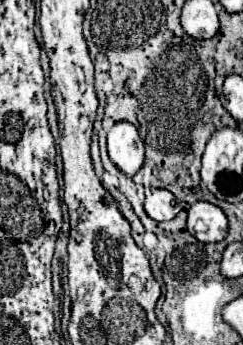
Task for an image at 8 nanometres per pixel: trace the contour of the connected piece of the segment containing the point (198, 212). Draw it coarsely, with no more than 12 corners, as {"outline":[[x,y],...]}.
{"outline":[[211,202],[189,208],[187,230],[199,242],[221,242],[227,216]]}

